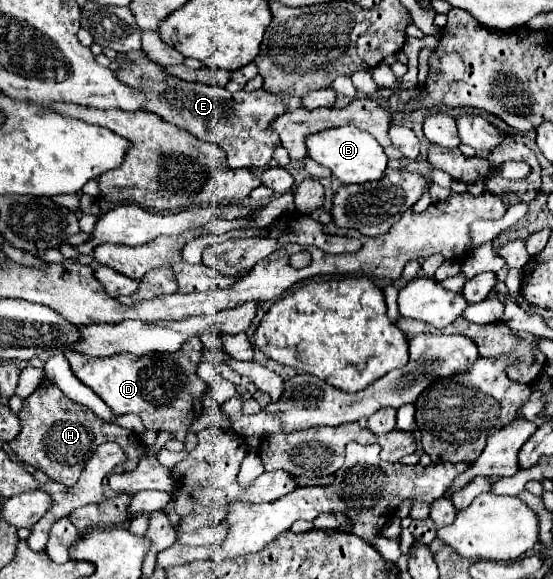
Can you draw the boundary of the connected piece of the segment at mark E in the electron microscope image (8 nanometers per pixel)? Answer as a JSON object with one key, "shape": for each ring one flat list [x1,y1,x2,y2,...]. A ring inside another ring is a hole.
{"shape":[[136,52,136,56,122,56,112,68,116,70,116,76,126,84,144,88,148,92,148,108,146,108,148,112,158,114,166,122,184,128,186,132,194,134,200,140,220,146,228,156,230,168,268,166,268,162,272,160,272,152,280,142,268,128,268,124,276,116,290,112,292,108,298,108,300,106,298,96,276,96,266,92,264,88,254,92,240,90,230,94,226,88,214,84,192,84,168,76,156,62,146,58,148,56,144,52],[124,62,132,62,134,66,128,68]]}

